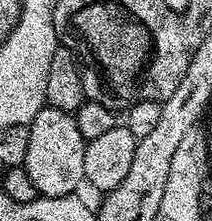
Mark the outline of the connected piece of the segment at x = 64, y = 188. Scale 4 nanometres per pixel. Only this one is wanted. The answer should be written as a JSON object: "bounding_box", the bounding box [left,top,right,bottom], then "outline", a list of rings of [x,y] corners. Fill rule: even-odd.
{"bounding_box":[24,105,87,198],"outline":[[[43,105],[42,111],[28,124],[28,156],[24,163],[32,184],[44,198],[65,198],[73,195],[84,182],[84,152],[87,140],[80,136],[73,113],[55,106]]]}

